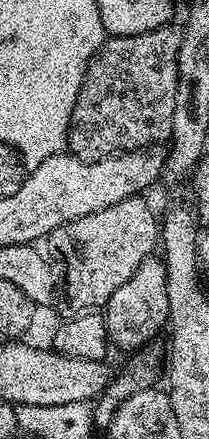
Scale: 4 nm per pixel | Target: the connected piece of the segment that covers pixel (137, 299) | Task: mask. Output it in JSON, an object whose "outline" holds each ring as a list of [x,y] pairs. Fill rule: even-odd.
{"outline":[[[149,258],[143,260],[138,266],[138,270],[134,270],[134,274],[130,278],[126,278],[126,282],[122,282],[122,286],[118,286],[118,290],[114,290],[114,294],[110,294],[107,304],[102,309],[102,315],[106,326],[108,327],[108,338],[113,345],[116,344],[124,351],[124,354],[131,354],[145,346],[151,345],[152,340],[160,332],[160,327],[168,324],[168,295],[166,294],[166,266],[163,259]]]}

